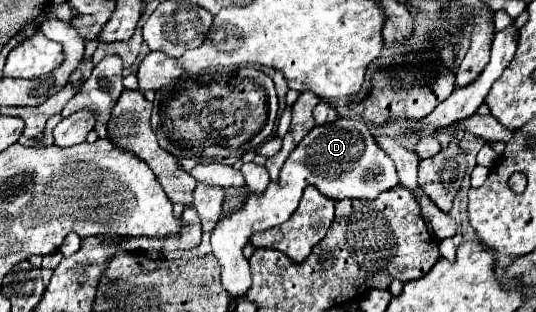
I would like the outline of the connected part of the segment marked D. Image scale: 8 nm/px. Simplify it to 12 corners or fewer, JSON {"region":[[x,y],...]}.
{"region":[[363,120],[315,126],[279,182],[211,232],[231,296],[251,286],[243,246],[287,222],[309,184],[333,200],[397,186]]}

